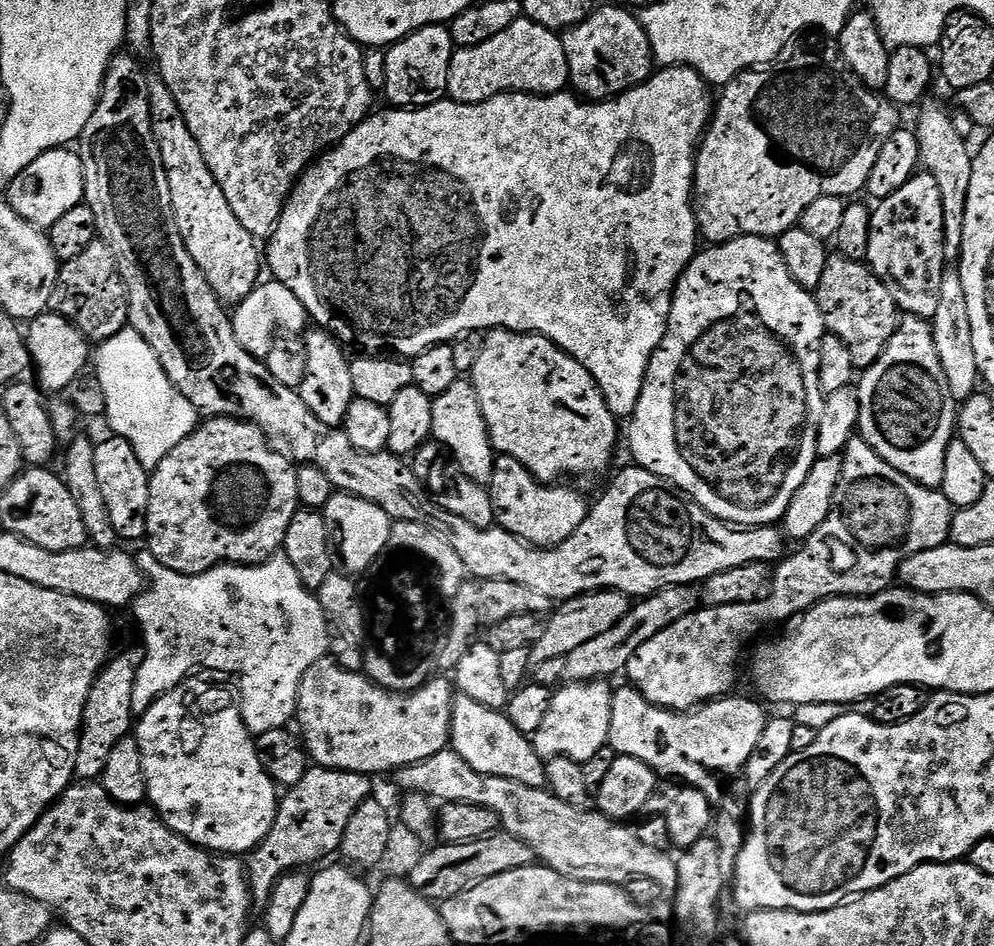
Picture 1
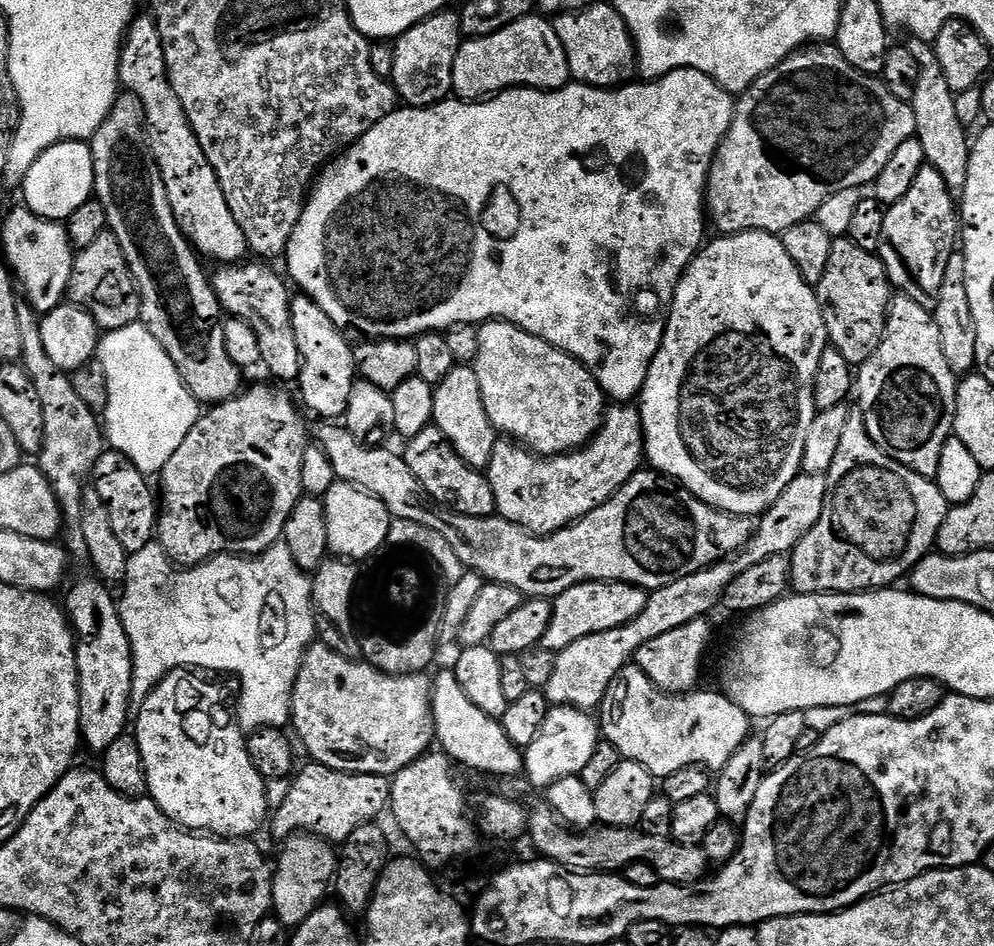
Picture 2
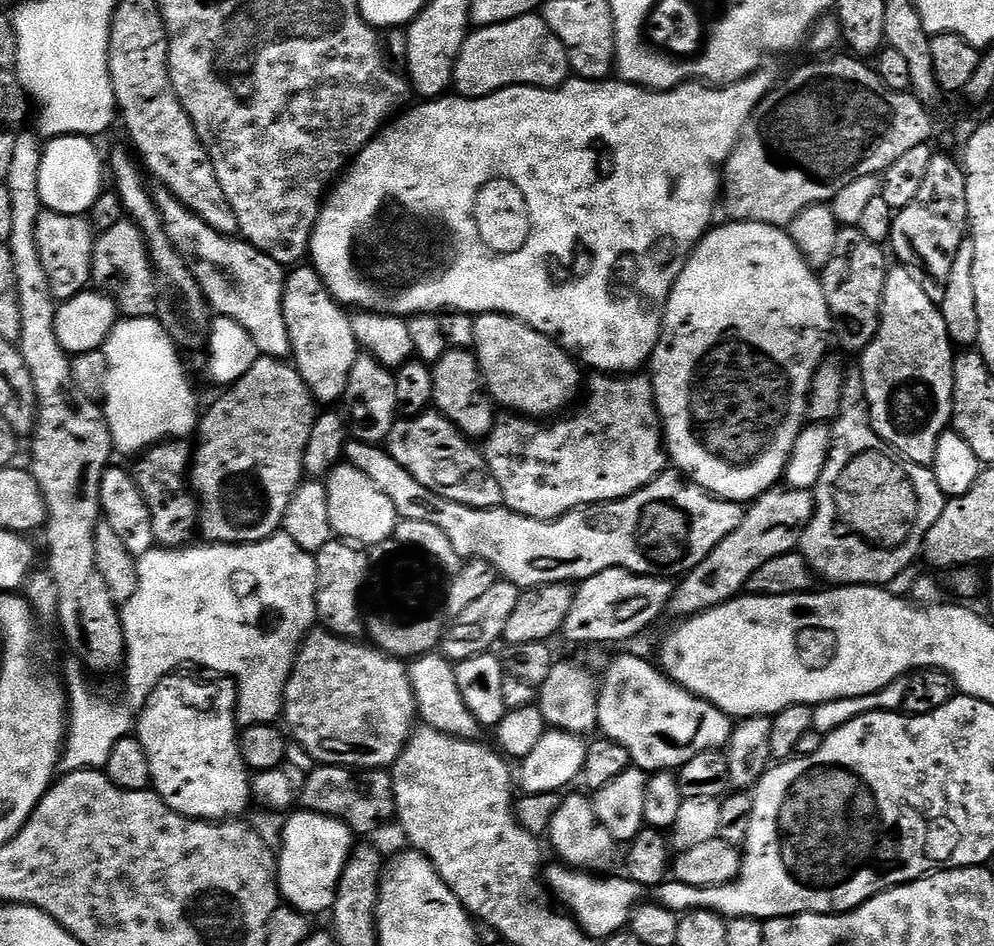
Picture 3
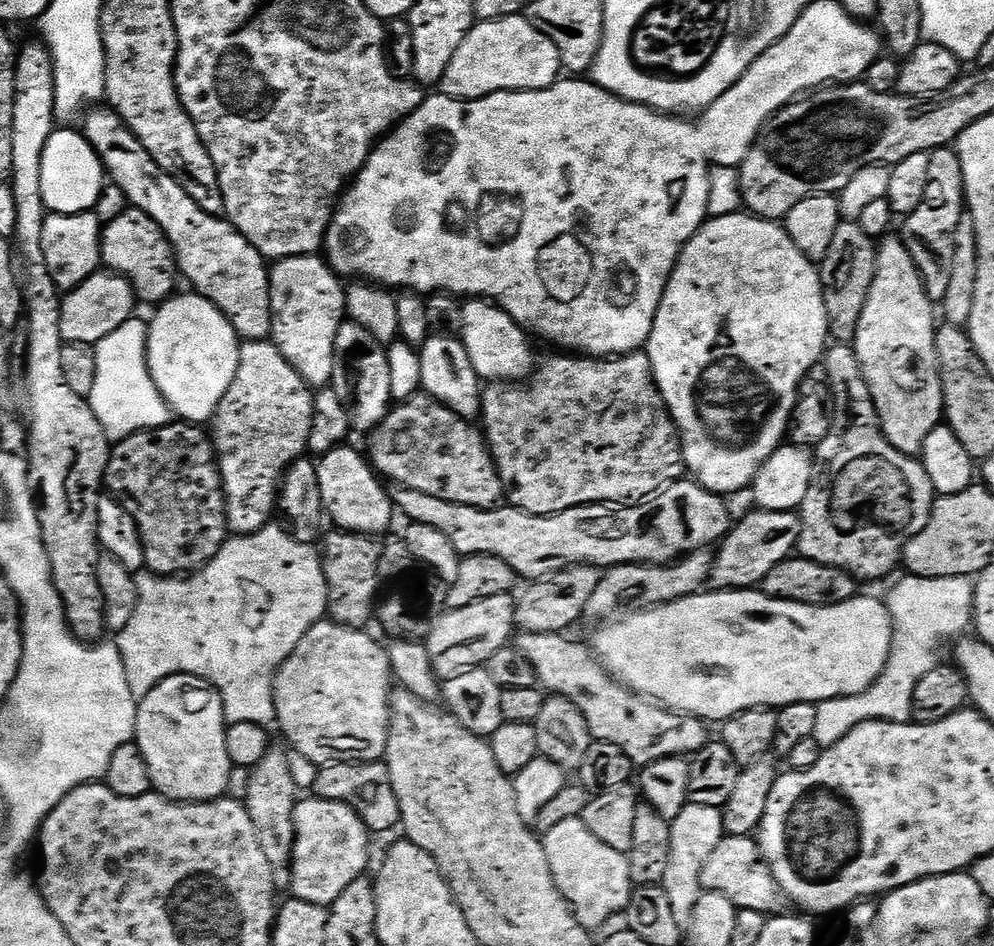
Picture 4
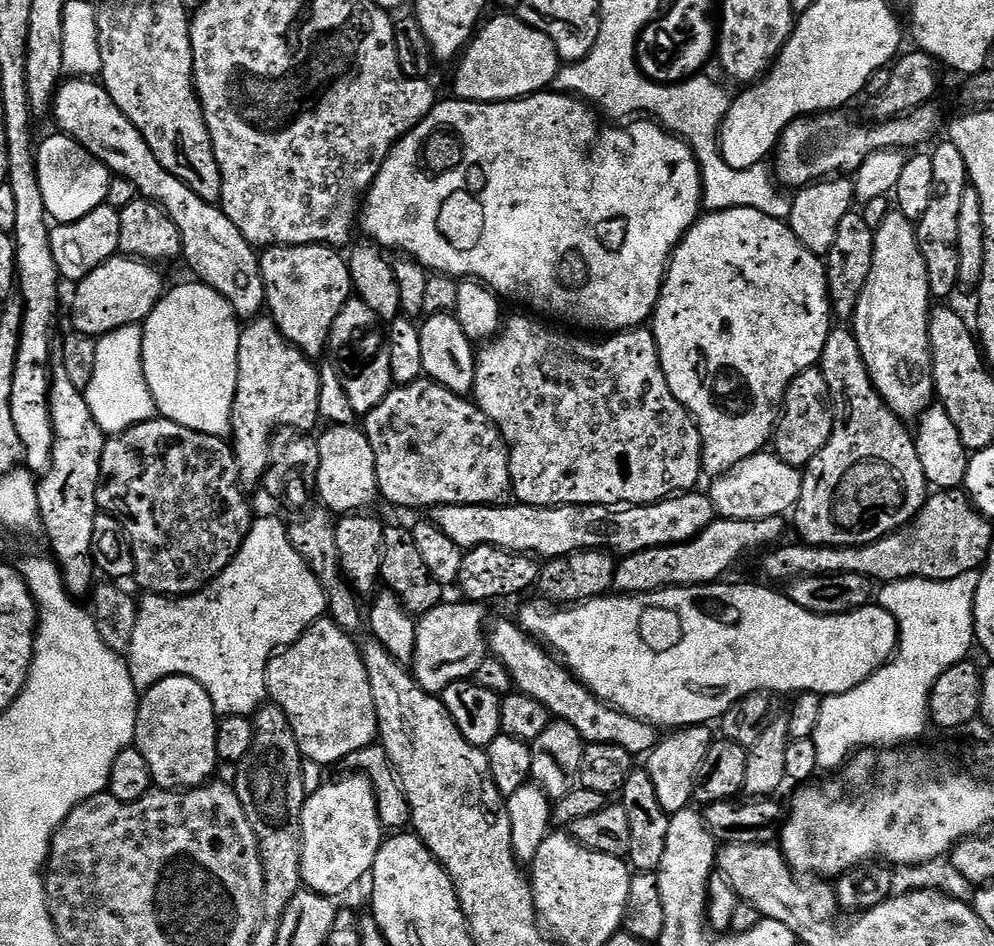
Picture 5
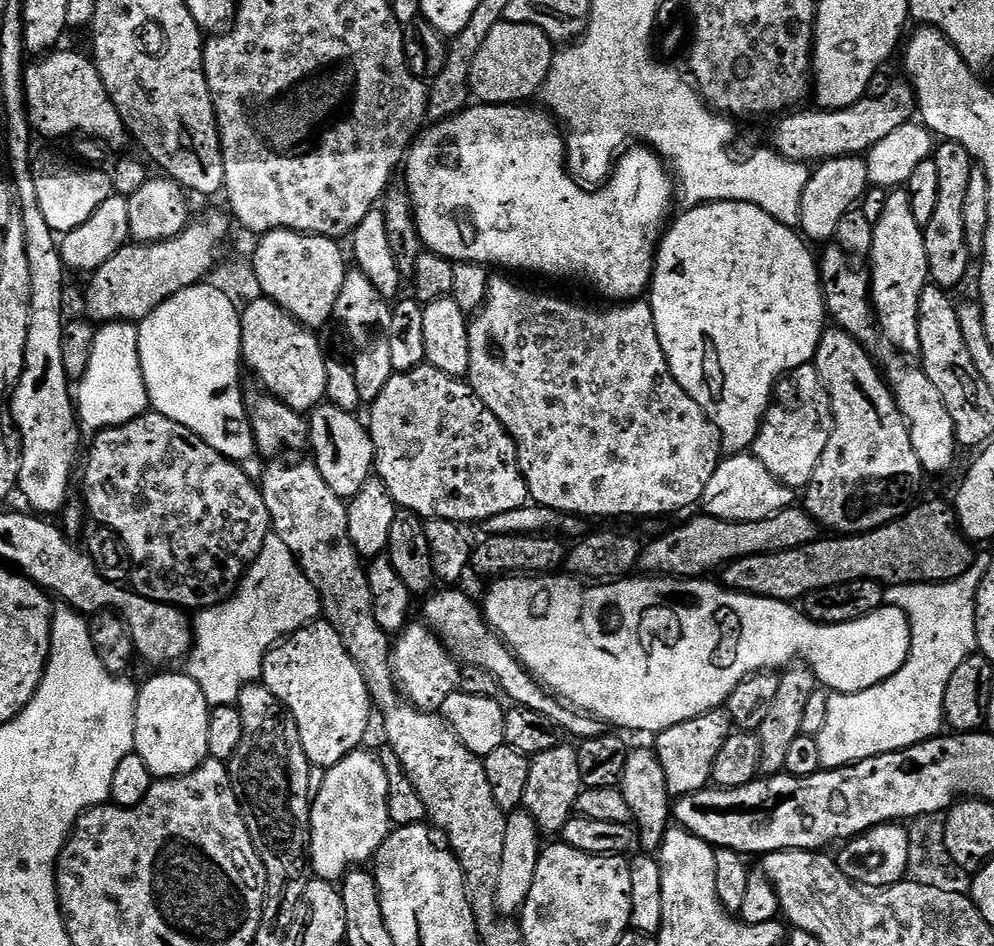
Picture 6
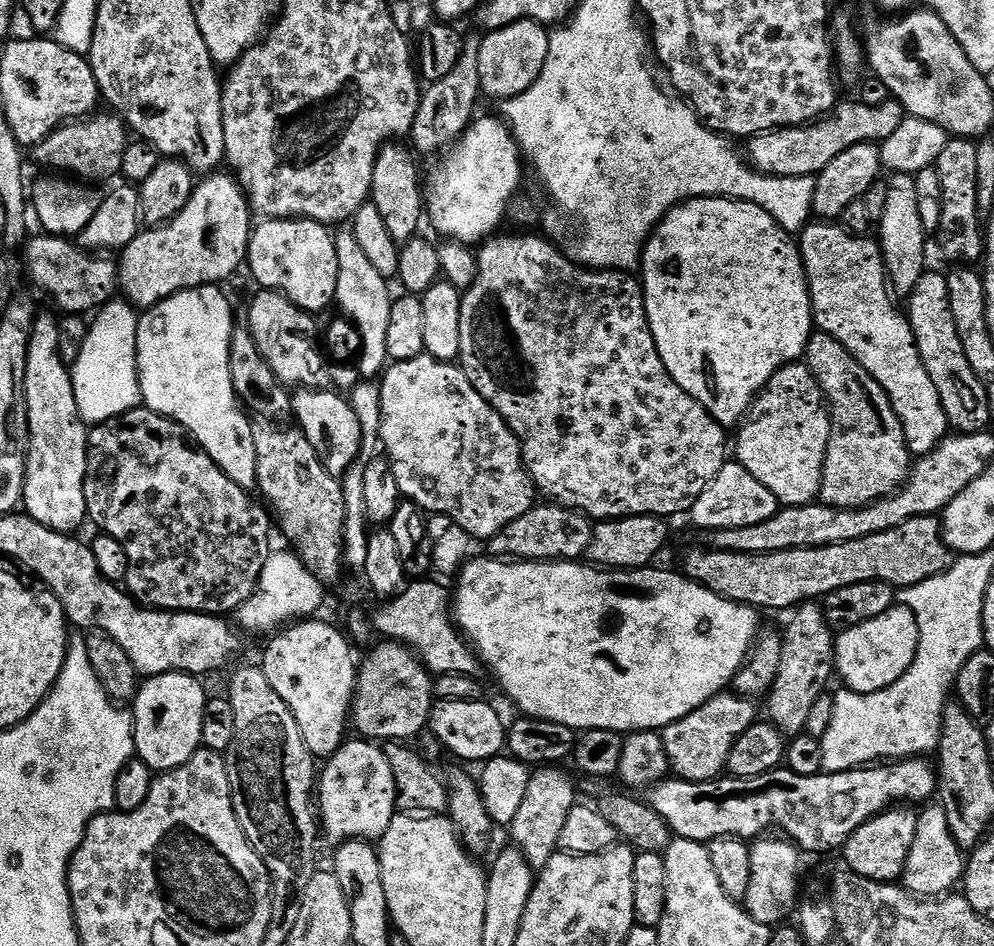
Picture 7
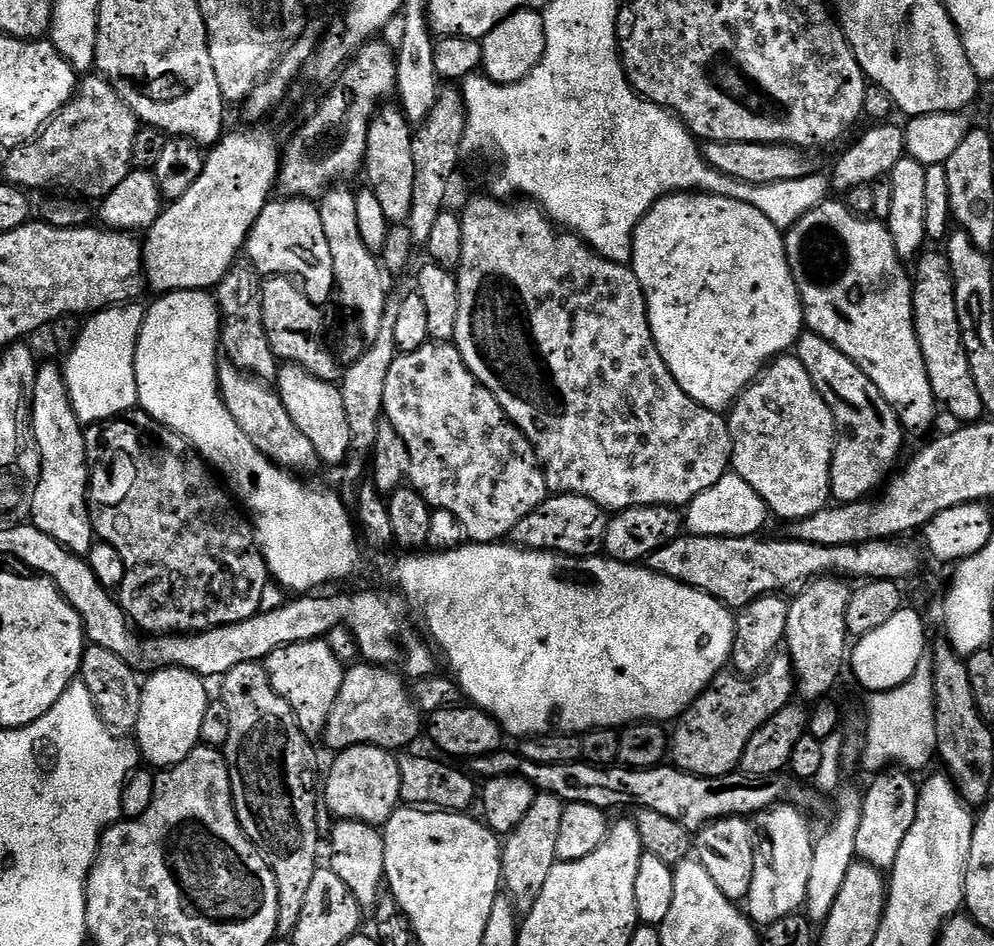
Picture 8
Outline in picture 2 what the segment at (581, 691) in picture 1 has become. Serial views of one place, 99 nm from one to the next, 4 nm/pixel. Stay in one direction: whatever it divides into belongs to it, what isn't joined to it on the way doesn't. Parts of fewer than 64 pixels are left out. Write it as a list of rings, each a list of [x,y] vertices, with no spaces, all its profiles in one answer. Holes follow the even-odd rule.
[[[549,707],[546,722],[542,722],[542,730],[538,730],[538,738],[523,749],[523,775],[540,790],[546,790],[559,776],[579,776],[582,766],[590,762],[590,754],[594,754],[601,740],[602,733],[595,715],[583,708]]]

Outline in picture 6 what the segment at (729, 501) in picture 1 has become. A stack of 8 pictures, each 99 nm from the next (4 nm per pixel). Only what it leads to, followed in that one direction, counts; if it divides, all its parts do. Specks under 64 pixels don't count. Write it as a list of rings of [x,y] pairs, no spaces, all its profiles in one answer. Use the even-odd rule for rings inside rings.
[[[722,202],[721,204],[703,204],[701,208],[689,208],[679,213],[681,216],[671,221],[670,227],[663,233],[656,250],[656,259],[652,270],[650,285],[650,303],[654,314],[654,326],[658,330],[658,342],[666,354],[668,369],[674,374],[678,386],[702,406],[708,415],[708,421],[716,427],[723,451],[728,454],[744,454],[751,449],[760,432],[760,424],[768,413],[772,394],[776,384],[803,364],[813,363],[816,359],[818,342],[826,327],[826,309],[824,307],[824,288],[820,284],[820,269],[817,257],[807,248],[805,237],[797,229],[780,224],[766,210],[746,202]]]

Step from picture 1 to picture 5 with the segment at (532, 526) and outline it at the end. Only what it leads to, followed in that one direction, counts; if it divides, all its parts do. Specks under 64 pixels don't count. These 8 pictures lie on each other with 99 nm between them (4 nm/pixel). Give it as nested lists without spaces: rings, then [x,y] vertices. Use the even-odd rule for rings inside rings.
[[[512,316],[503,321],[499,333],[479,349],[476,358],[476,386],[474,402],[498,426],[508,443],[510,458],[510,478],[512,496],[519,503],[535,508],[560,508],[563,504],[599,504],[601,506],[643,506],[667,500],[669,496],[693,491],[704,472],[702,438],[692,415],[684,409],[684,404],[674,398],[670,382],[662,370],[662,362],[656,345],[656,334],[651,327],[629,328],[626,332],[617,332],[607,338],[600,338],[595,344],[592,340],[583,340],[580,336],[567,336],[564,332],[555,332],[547,328],[539,319],[528,316]]]

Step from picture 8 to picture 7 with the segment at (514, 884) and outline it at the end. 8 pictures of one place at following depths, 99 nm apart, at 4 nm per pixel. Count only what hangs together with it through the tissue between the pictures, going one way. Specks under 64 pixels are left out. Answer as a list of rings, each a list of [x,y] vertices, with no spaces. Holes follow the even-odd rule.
[[[540,766],[530,778],[530,786],[522,797],[522,806],[510,826],[511,843],[528,859],[528,867],[539,870],[556,855],[562,838],[562,826],[566,823],[566,814],[578,803],[576,784],[564,773],[560,766]]]

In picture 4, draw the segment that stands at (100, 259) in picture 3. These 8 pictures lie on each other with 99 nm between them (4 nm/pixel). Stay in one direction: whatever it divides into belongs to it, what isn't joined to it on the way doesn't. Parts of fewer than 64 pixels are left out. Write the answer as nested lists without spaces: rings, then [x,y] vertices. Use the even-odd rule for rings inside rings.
[[[130,206],[118,214],[114,222],[103,225],[100,233],[100,258],[107,271],[117,272],[131,282],[141,305],[159,306],[177,291],[178,269],[172,243],[158,222],[154,222],[154,218],[142,210]]]

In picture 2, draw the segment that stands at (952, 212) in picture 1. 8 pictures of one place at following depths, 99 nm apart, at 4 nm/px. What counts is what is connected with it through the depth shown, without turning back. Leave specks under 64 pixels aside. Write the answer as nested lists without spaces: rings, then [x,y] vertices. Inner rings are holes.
[[[909,39],[906,46],[918,62],[918,86],[914,89],[911,106],[916,119],[915,139],[922,142],[924,159],[927,167],[938,170],[953,194],[963,193],[966,178],[970,170],[970,136],[969,129],[958,120],[955,110],[957,93],[950,90],[950,82],[942,74],[942,62],[938,62],[935,47],[929,41]]]

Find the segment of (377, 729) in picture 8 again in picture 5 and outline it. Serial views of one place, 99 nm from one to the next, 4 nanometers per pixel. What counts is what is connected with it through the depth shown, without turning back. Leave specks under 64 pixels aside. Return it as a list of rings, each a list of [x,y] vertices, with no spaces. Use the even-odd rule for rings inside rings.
[[[459,602],[429,607],[419,617],[416,625],[416,653],[410,671],[422,686],[422,690],[443,694],[446,686],[459,680],[475,677],[479,664],[489,656],[486,625],[490,615],[483,603]]]

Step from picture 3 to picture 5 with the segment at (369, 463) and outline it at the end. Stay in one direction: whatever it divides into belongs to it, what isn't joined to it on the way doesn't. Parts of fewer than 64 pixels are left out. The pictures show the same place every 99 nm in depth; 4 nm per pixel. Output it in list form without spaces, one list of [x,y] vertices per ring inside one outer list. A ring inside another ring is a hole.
[[[700,490],[669,496],[667,500],[660,500],[656,504],[624,506],[619,510],[599,504],[563,504],[560,508],[535,508],[529,504],[508,502],[503,506],[439,504],[430,512],[431,523],[436,524],[448,538],[454,538],[456,545],[462,549],[467,550],[476,548],[480,544],[489,544],[511,552],[527,552],[537,558],[555,558],[569,556],[571,552],[607,548],[613,553],[627,554],[667,544],[685,544],[688,540],[693,540],[699,532],[709,528],[715,519],[717,519],[716,507],[712,505],[711,495],[704,493],[703,496]]]

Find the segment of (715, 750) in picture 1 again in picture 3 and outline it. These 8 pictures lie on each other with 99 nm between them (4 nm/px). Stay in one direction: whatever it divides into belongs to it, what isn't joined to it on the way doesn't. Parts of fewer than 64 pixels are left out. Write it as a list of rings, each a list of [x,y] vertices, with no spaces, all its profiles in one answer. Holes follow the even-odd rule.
[[[616,656],[604,672],[599,685],[598,728],[607,739],[618,742],[630,754],[632,764],[645,772],[666,772],[678,770],[690,758],[698,758],[706,750],[720,750],[727,745],[734,727],[733,717],[673,684],[655,663],[640,656]]]

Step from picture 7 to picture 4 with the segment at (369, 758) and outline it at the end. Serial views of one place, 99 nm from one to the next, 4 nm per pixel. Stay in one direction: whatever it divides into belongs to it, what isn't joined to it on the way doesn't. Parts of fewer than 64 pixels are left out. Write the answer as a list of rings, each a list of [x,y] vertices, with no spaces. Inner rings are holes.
[[[319,798],[311,799],[301,799],[294,810],[295,842],[290,890],[297,900],[328,908],[350,882],[367,871],[365,868],[372,838],[362,818],[358,818],[350,805]]]

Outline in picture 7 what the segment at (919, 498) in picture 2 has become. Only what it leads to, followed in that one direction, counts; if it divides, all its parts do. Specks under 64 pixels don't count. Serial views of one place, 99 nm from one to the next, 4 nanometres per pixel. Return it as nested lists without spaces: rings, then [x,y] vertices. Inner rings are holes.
[[[813,331],[806,363],[820,383],[830,409],[832,433],[824,459],[819,499],[832,508],[865,508],[903,486],[914,463],[904,441],[902,422],[882,386],[830,334]]]

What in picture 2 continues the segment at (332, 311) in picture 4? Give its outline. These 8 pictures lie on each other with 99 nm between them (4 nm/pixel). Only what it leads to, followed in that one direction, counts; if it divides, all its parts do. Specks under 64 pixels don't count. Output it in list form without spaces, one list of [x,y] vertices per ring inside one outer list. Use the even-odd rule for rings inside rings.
[[[296,294],[291,297],[292,301],[292,329],[298,342],[300,351],[300,396],[304,399],[303,407],[320,416],[325,421],[332,422],[343,417],[346,406],[350,402],[350,390],[355,386],[358,379],[353,345],[343,336],[341,329],[314,302],[309,296]]]

